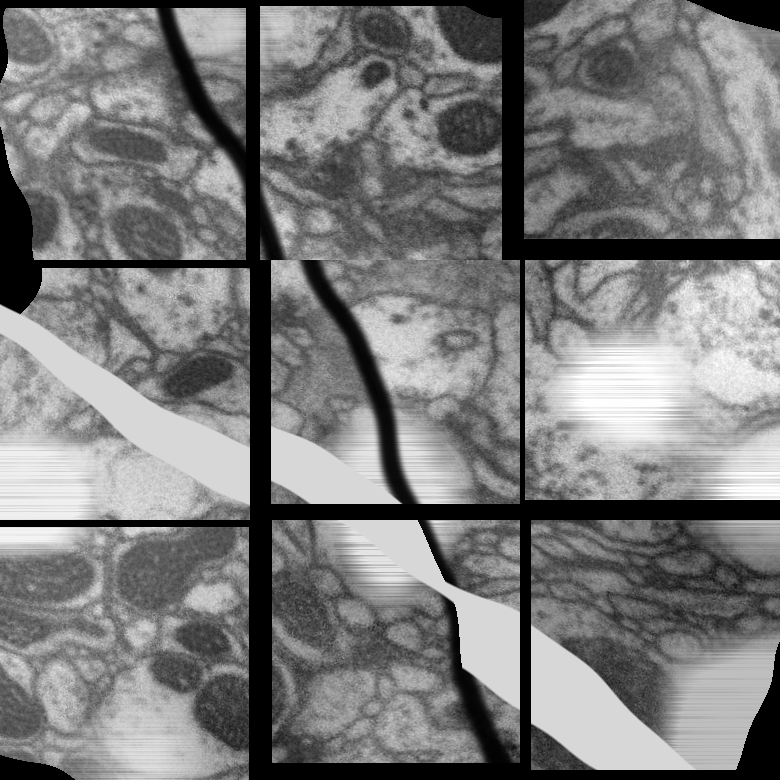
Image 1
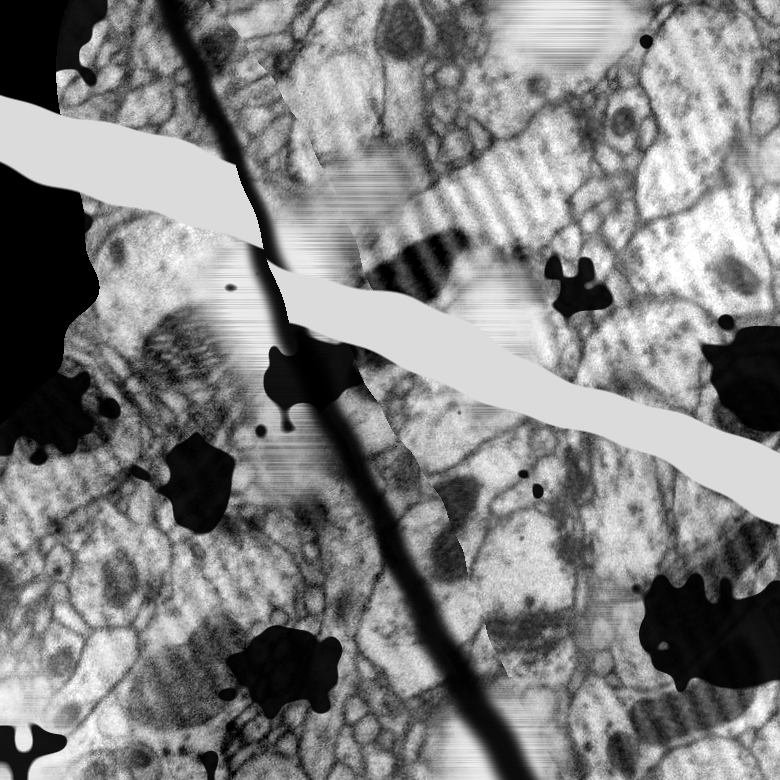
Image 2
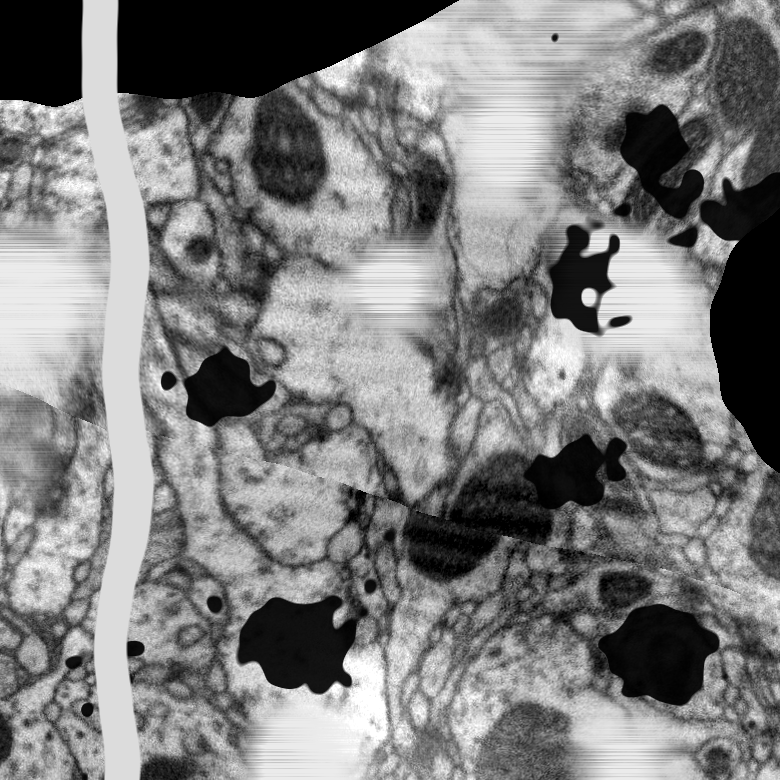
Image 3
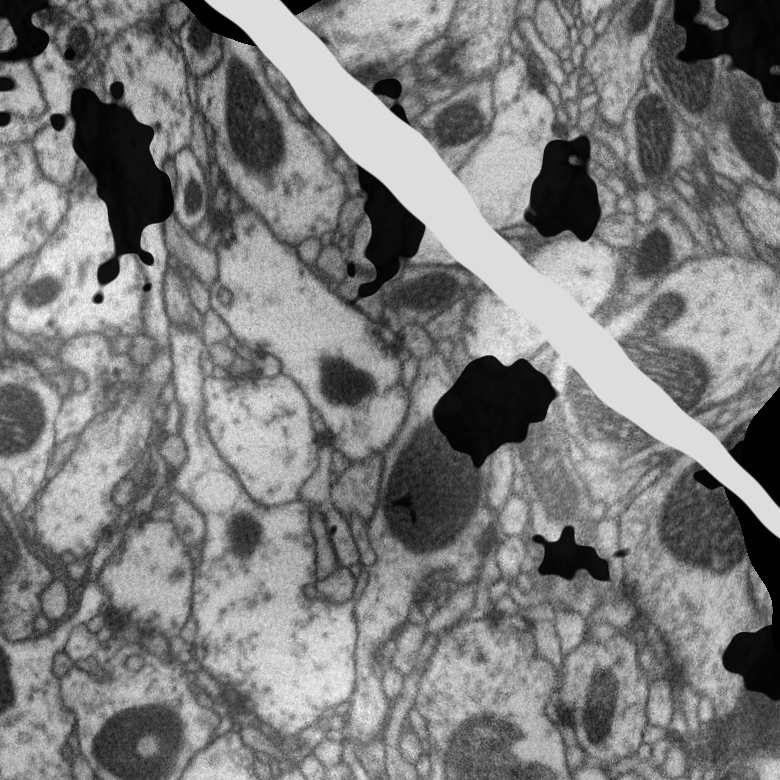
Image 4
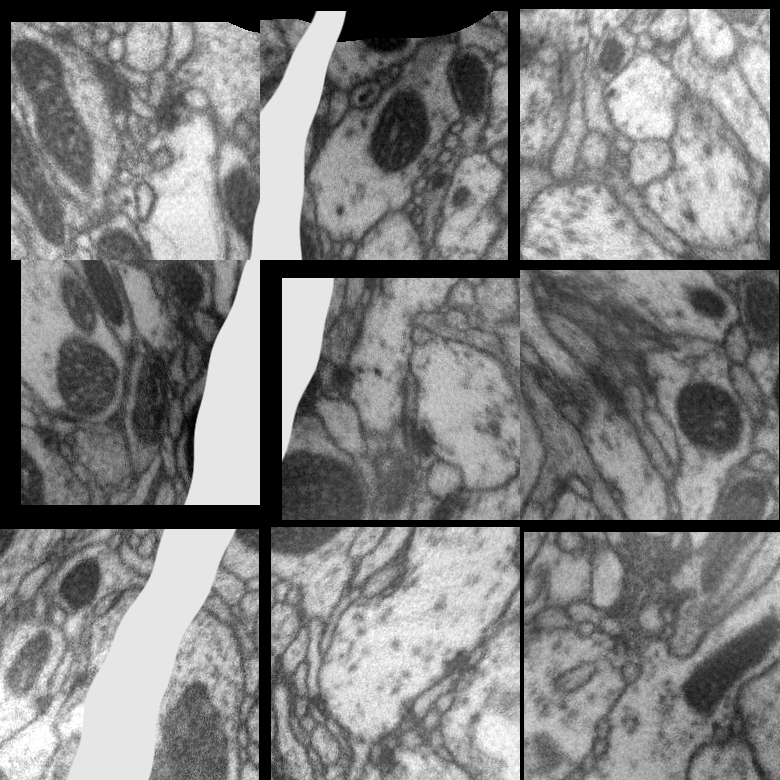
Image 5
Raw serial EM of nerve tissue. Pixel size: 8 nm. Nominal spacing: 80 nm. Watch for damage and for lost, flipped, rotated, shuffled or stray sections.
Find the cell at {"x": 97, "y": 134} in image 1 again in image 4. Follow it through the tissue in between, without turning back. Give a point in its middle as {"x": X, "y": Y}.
{"x": 200, "y": 43}

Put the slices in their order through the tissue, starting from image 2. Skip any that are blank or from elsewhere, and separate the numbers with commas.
2, 4, 3, 5, 1

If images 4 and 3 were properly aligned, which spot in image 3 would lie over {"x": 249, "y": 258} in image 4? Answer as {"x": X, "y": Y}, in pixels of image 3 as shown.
{"x": 296, "y": 301}

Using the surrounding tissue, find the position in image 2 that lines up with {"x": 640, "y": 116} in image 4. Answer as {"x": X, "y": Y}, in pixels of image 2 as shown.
{"x": 229, "y": 40}

